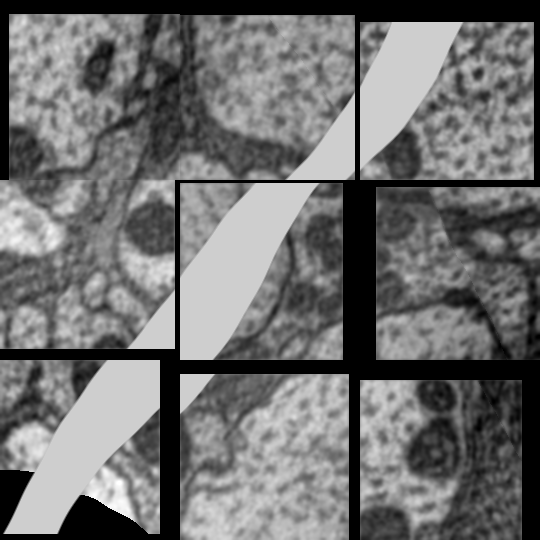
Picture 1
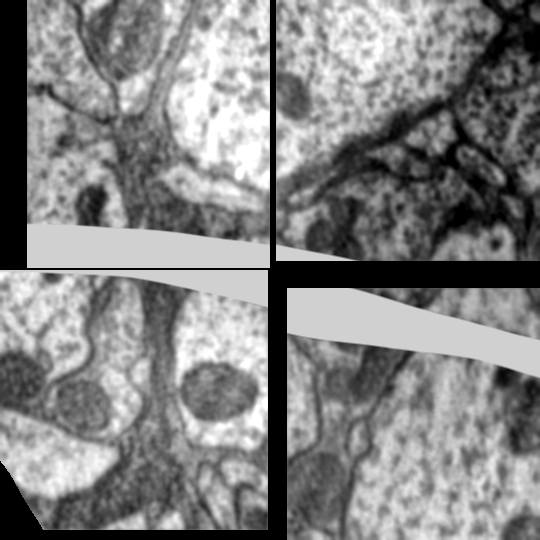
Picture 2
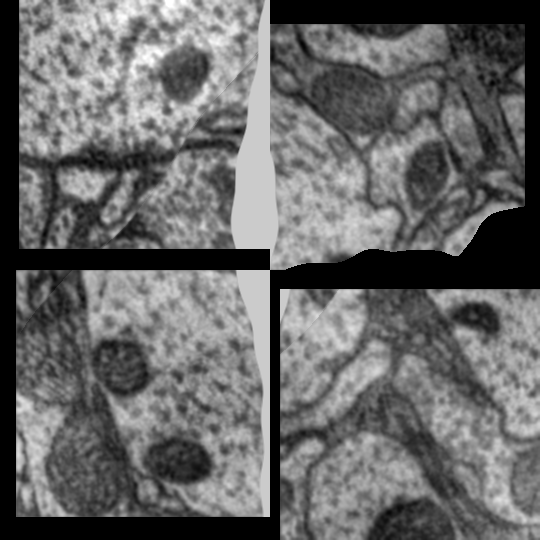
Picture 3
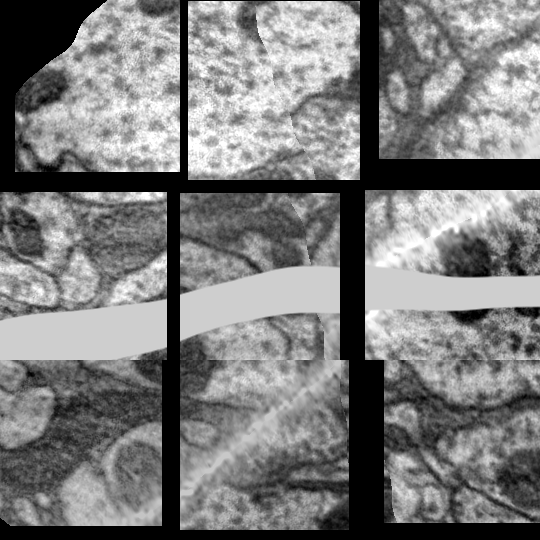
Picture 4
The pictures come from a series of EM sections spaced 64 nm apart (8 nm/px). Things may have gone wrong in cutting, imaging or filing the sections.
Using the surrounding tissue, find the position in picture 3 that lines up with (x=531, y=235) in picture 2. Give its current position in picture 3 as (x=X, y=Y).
(x=70, y=285)

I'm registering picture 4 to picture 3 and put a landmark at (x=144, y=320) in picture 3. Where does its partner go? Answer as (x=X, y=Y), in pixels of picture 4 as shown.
(x=272, y=29)

